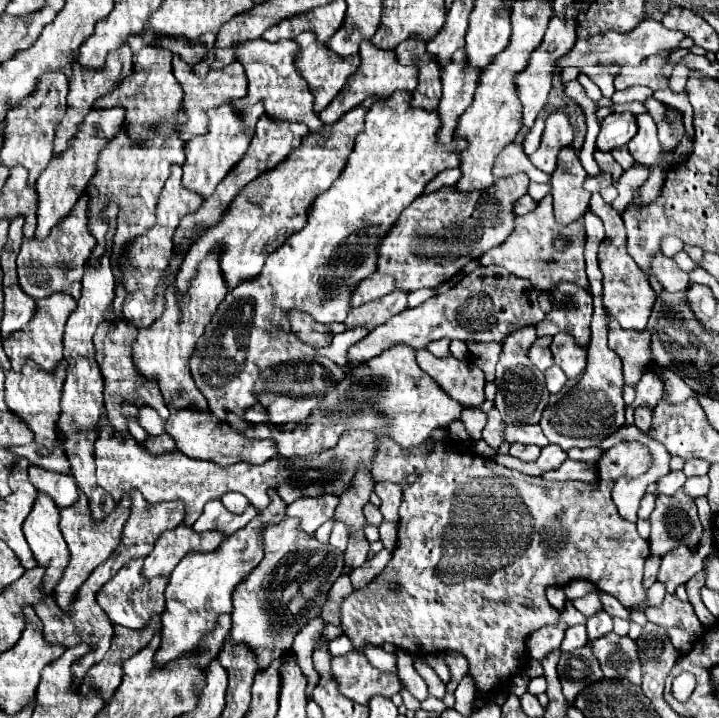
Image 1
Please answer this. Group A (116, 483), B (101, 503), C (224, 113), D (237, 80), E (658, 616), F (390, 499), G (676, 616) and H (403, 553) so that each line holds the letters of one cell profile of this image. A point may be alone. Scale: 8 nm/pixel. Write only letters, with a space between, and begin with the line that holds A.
A
B
C
D
E G
F
H

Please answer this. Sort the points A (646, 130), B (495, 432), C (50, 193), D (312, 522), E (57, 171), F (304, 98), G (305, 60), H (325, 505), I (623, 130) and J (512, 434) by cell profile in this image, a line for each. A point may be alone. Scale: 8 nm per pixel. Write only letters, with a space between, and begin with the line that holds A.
A
B
C E
D H
F
G
I
J

